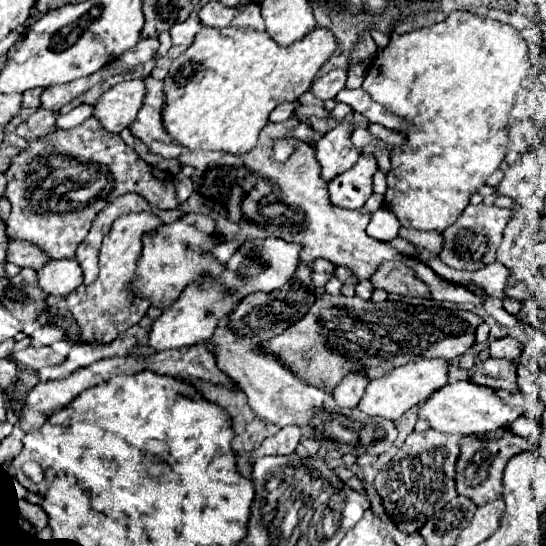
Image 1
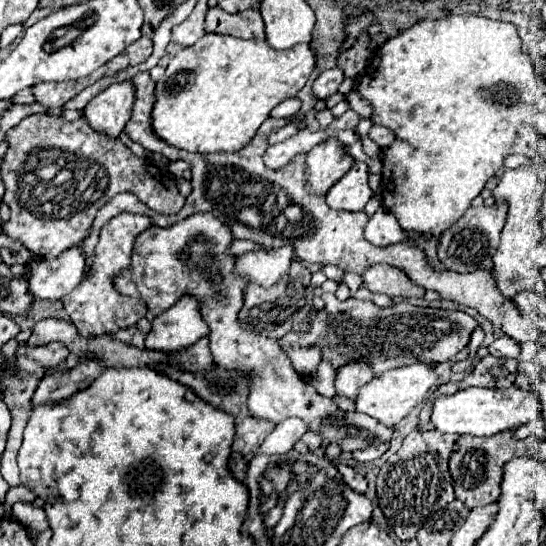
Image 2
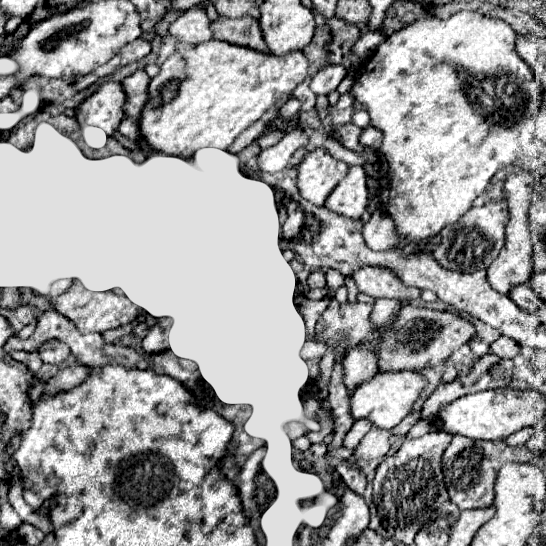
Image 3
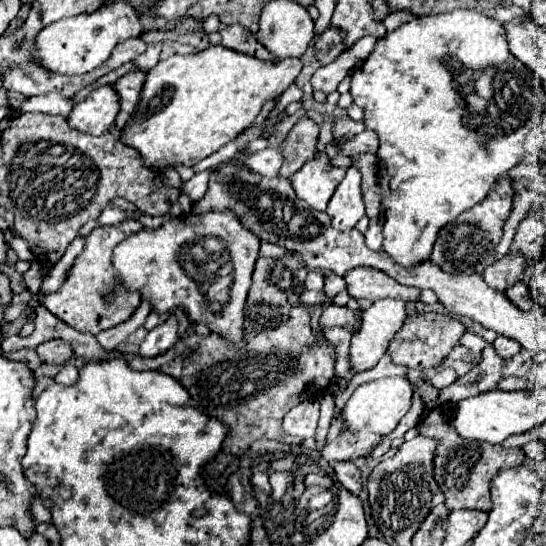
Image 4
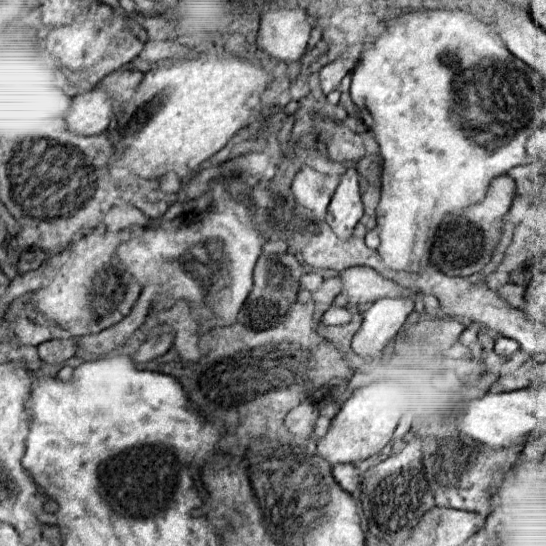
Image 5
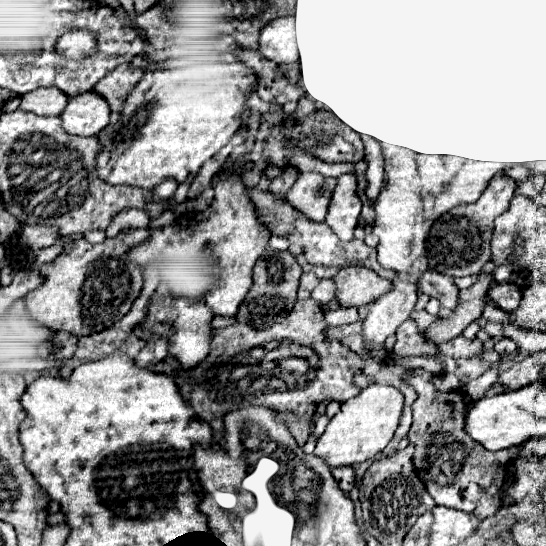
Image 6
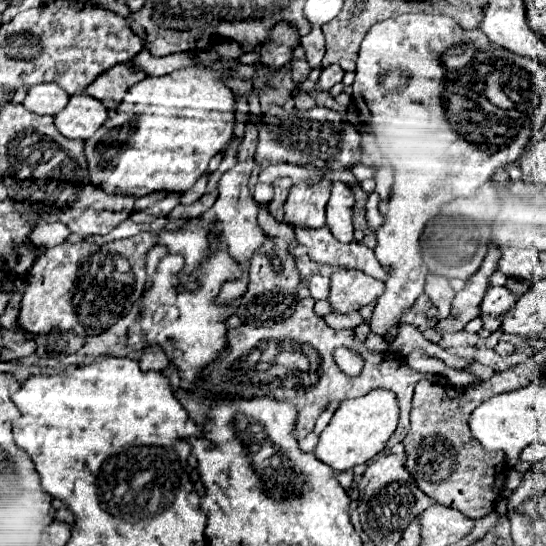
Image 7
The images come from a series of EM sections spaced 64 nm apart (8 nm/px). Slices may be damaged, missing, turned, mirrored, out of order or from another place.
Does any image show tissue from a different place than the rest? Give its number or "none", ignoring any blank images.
none

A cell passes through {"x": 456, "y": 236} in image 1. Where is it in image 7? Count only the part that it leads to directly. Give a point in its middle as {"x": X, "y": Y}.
{"x": 455, "y": 243}

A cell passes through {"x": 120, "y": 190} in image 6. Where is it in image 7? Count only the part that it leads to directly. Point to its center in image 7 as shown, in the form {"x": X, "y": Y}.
{"x": 46, "y": 174}

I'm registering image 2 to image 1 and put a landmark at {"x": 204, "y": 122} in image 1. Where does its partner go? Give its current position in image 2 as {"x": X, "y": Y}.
{"x": 204, "y": 122}

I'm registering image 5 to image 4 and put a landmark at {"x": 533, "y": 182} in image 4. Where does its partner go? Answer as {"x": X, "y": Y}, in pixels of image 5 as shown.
{"x": 533, "y": 182}

